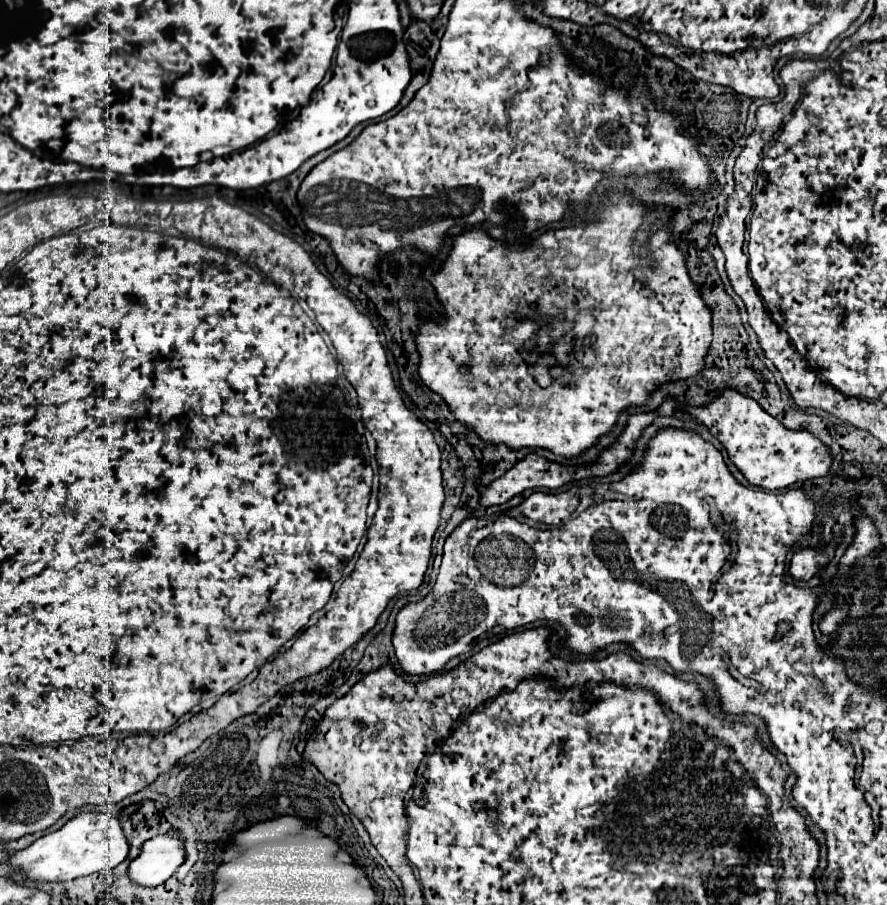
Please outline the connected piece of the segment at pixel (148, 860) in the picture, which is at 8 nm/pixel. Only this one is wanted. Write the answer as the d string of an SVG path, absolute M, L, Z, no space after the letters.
M173 830L167 834L155 836L143 844L141 854L129 866L129 876L139 886L159 886L165 880L169 880L183 862L185 862L185 842L183 842L181 834Z

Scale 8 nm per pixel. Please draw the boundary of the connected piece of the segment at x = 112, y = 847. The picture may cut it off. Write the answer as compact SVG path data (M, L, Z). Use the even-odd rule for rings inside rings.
M81 812L63 828L35 840L29 848L15 852L9 862L27 872L33 880L63 882L119 866L129 854L129 844L117 816L107 812Z

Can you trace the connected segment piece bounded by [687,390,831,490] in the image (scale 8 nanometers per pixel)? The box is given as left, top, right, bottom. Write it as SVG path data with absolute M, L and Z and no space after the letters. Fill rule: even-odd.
M725 390L709 406L687 406L687 412L693 420L707 426L709 432L723 444L723 448L729 450L731 462L753 486L779 490L795 482L825 476L829 472L831 454L827 446L819 442L819 438L815 438L807 430L785 428L779 420L769 416L755 400L749 400L749 396Z

